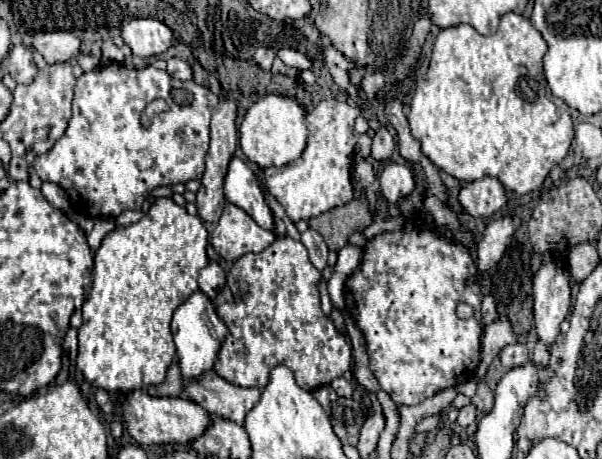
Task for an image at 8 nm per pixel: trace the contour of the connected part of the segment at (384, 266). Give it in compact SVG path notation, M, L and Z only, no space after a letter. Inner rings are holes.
M417 222L409 228L409 230L401 230L401 232L391 232L391 234L381 234L373 240L369 240L363 248L363 262L359 264L359 268L347 278L345 282L345 310L355 318L355 322L359 324L361 332L365 334L365 340L367 340L367 352L369 352L369 358L371 358L371 372L375 374L375 378L379 380L381 388L397 402L397 404L419 404L423 402L425 398L431 398L435 396L439 390L445 390L445 388L451 388L451 386L459 386L467 380L471 380L475 376L475 370L479 366L479 354L481 354L481 336L483 336L483 326L481 326L481 300L483 300L483 294L481 294L481 284L479 282L471 282L471 284L465 284L469 278L473 278L475 274L475 262L469 254L469 250L463 246L463 244L451 244L449 240L445 240L443 236L439 236L435 230L431 228L425 228L425 226L419 226ZM457 304L469 304L473 306L473 316L463 320L455 314L457 310Z

